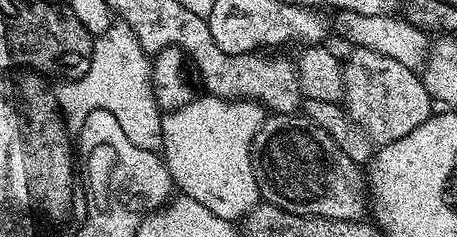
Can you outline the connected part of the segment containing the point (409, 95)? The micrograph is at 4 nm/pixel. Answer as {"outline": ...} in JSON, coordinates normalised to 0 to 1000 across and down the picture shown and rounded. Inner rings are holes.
{"outline":[[[788,198],[770,215],[751,266],[751,346],[755,447],[772,511],[799,544],[821,612],[895,578],[895,561],[904,561],[904,544],[912,544],[912,527],[928,519],[947,477],[947,422],[930,376],[919,304],[807,203]]]}

